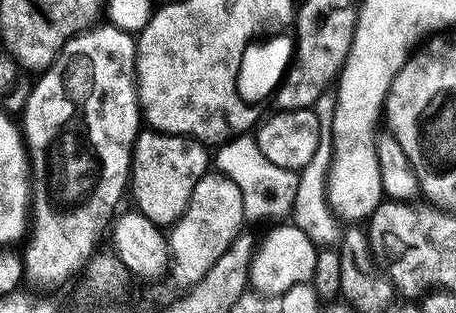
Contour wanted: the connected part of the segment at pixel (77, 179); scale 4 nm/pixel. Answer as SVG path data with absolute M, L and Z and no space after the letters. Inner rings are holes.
M99 23L85 33L78 33L76 37L65 43L63 52L56 57L53 64L48 65L38 74L39 82L32 87L31 94L27 97L27 106L23 109L23 121L21 120L21 132L29 162L29 236L25 241L27 250L22 250L21 256L23 272L28 282L31 280L35 285L59 285L62 281L69 280L75 272L78 274L91 260L97 249L95 244L102 239L106 229L108 232L109 226L116 216L115 208L118 207L119 200L123 197L123 188L125 191L129 185L135 138L141 132L141 110L139 96L135 93L134 78L135 42L136 38L132 34L123 29L117 29L110 23Z

